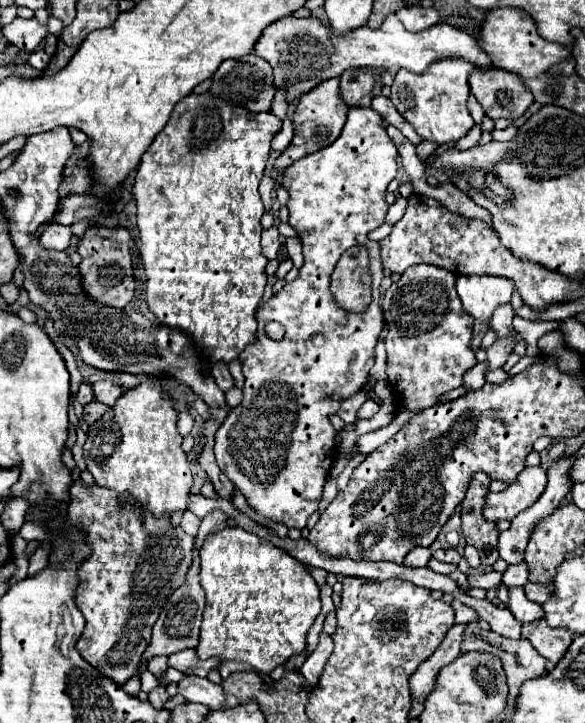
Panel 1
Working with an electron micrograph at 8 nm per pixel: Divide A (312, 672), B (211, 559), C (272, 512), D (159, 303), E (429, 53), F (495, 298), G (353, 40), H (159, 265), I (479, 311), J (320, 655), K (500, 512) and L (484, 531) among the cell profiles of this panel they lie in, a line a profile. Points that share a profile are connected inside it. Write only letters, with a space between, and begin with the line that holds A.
A J
B
C
D H
E G
F I
K
L

